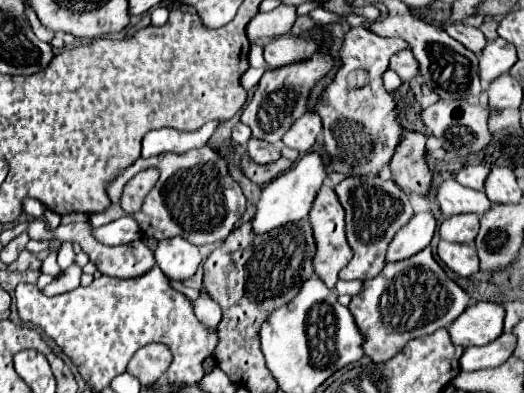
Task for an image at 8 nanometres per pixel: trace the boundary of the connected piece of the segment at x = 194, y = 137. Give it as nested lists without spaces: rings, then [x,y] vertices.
[[[206,122],[202,128],[198,128],[194,132],[172,130],[172,128],[150,130],[142,140],[142,154],[144,156],[164,154],[164,152],[184,154],[192,148],[202,148],[202,146],[206,146],[208,138],[214,134],[216,128],[218,128],[216,122]]]

